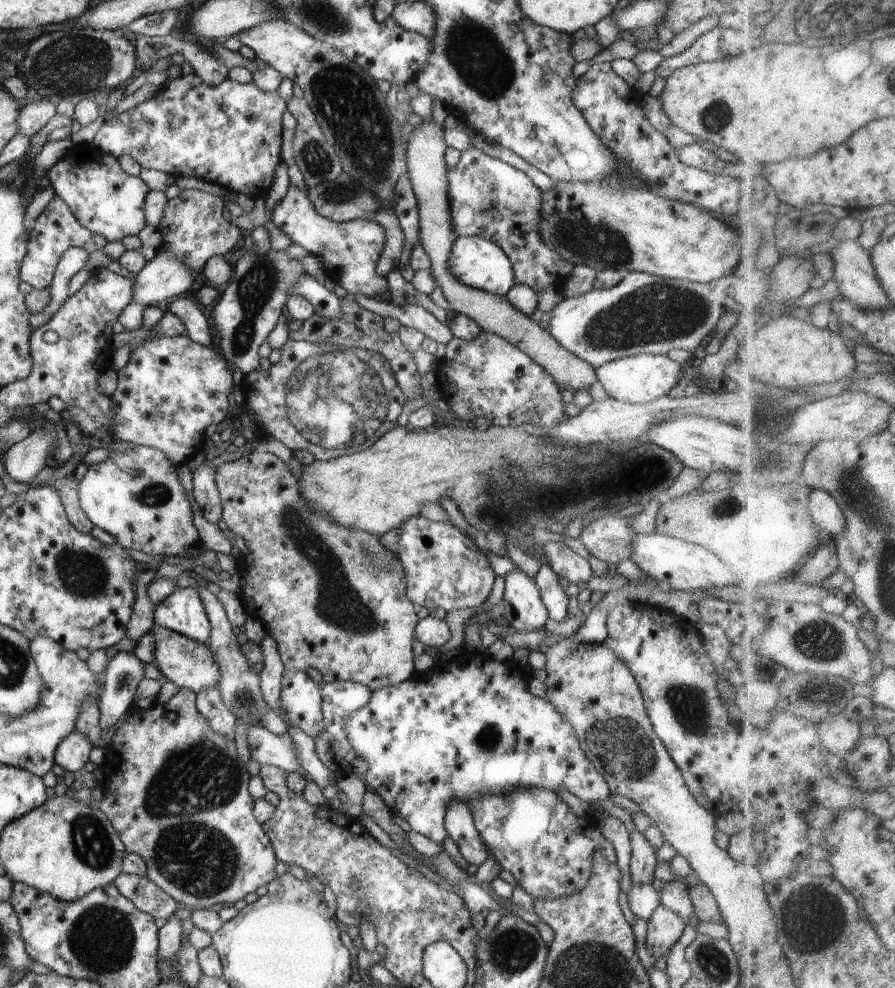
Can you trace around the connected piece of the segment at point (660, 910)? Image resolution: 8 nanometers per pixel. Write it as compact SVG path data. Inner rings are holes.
M660 905L650 917L646 932L646 948L655 959L666 958L684 932L684 920L672 910Z

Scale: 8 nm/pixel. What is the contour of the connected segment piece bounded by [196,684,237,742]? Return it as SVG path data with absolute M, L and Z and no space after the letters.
M218 684L212 688L206 688L197 694L196 706L198 712L208 721L208 726L228 740L235 742L235 729L237 718L230 712L230 708L224 704Z

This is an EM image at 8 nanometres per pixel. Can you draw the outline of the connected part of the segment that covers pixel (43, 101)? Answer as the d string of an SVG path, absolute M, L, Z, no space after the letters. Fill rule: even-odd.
M33 97L28 104L20 107L19 133L33 137L56 113L55 100L48 97Z

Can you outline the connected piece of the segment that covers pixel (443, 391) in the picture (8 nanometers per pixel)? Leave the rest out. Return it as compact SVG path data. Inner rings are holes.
M482 330L480 332L480 336L476 336L474 340L462 340L456 337L453 337L450 342L446 345L446 354L443 358L437 360L437 366L435 370L435 382L436 386L440 388L440 396L441 398L449 399L452 404L452 410L454 414L459 416L462 419L467 419L468 422L474 424L478 428L491 427L494 425L502 426L502 427L519 427L522 424L533 424L534 426L546 427L548 429L554 428L556 424L560 424L560 422L564 422L564 420L568 420L568 416L564 411L566 402L564 402L562 398L562 392L560 386L556 384L556 381L540 364L536 363L531 356L528 356L525 352L522 352L519 348L516 348L516 345L512 344L511 341L506 340L506 338L498 336L496 334L492 334Z

